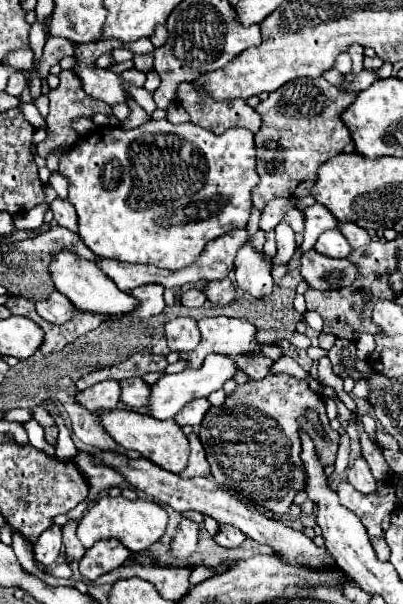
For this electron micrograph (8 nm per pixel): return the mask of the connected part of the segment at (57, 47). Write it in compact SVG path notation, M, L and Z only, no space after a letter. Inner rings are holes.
M57 36L47 38L47 44L45 44L45 48L43 48L43 56L41 56L41 60L37 62L37 66L35 66L39 78L41 78L41 80L47 80L51 66L55 66L55 64L57 64L61 58L65 58L65 56L73 56L73 54L71 54L73 48L75 48L75 44L73 44L71 40L57 38Z

